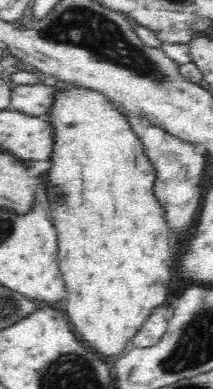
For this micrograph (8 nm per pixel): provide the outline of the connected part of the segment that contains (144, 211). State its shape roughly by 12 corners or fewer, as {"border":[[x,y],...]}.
{"border":[[65,84],[47,200],[65,310],[115,356],[175,254],[126,115]]}

